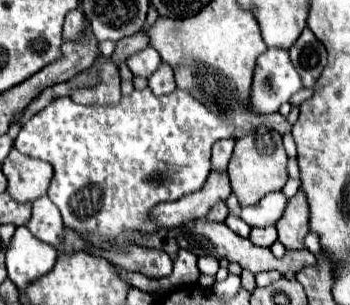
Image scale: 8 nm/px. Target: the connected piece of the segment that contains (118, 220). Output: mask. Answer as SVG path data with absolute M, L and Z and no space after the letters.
M146 87L144 91L138 91L134 89L132 95L128 97L122 97L122 101L116 105L116 107L88 107L88 105L78 105L74 103L70 97L58 97L54 99L46 109L38 111L30 121L26 121L16 137L16 149L22 153L22 155L28 155L28 157L36 157L36 159L42 159L42 161L48 161L52 167L54 167L54 177L52 177L52 183L50 183L50 189L48 189L48 197L50 201L60 209L62 217L64 217L64 225L74 229L78 235L82 235L86 241L94 243L94 247L106 247L106 249L116 249L116 247L130 247L130 245L136 245L132 239L128 239L128 231L138 231L138 233L144 233L144 235L152 235L156 233L158 225L156 221L152 221L150 213L152 209L158 205L158 203L164 203L164 201L176 201L180 199L182 195L188 195L192 191L198 191L212 165L210 165L210 147L214 145L214 141L218 139L228 139L232 137L232 127L230 123L226 123L224 119L220 119L218 115L214 115L212 111L206 111L206 107L202 103L198 103L190 93L186 91L174 91L170 95L164 95L164 97L156 97L152 95L152 91Z

